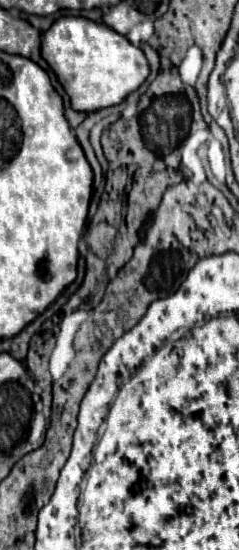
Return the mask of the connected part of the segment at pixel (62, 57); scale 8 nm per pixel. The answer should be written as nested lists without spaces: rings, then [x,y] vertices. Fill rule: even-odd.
[[[62,17],[42,35],[44,61],[52,67],[64,91],[70,95],[72,109],[92,113],[118,105],[136,91],[150,75],[148,59],[124,35],[84,17]]]

